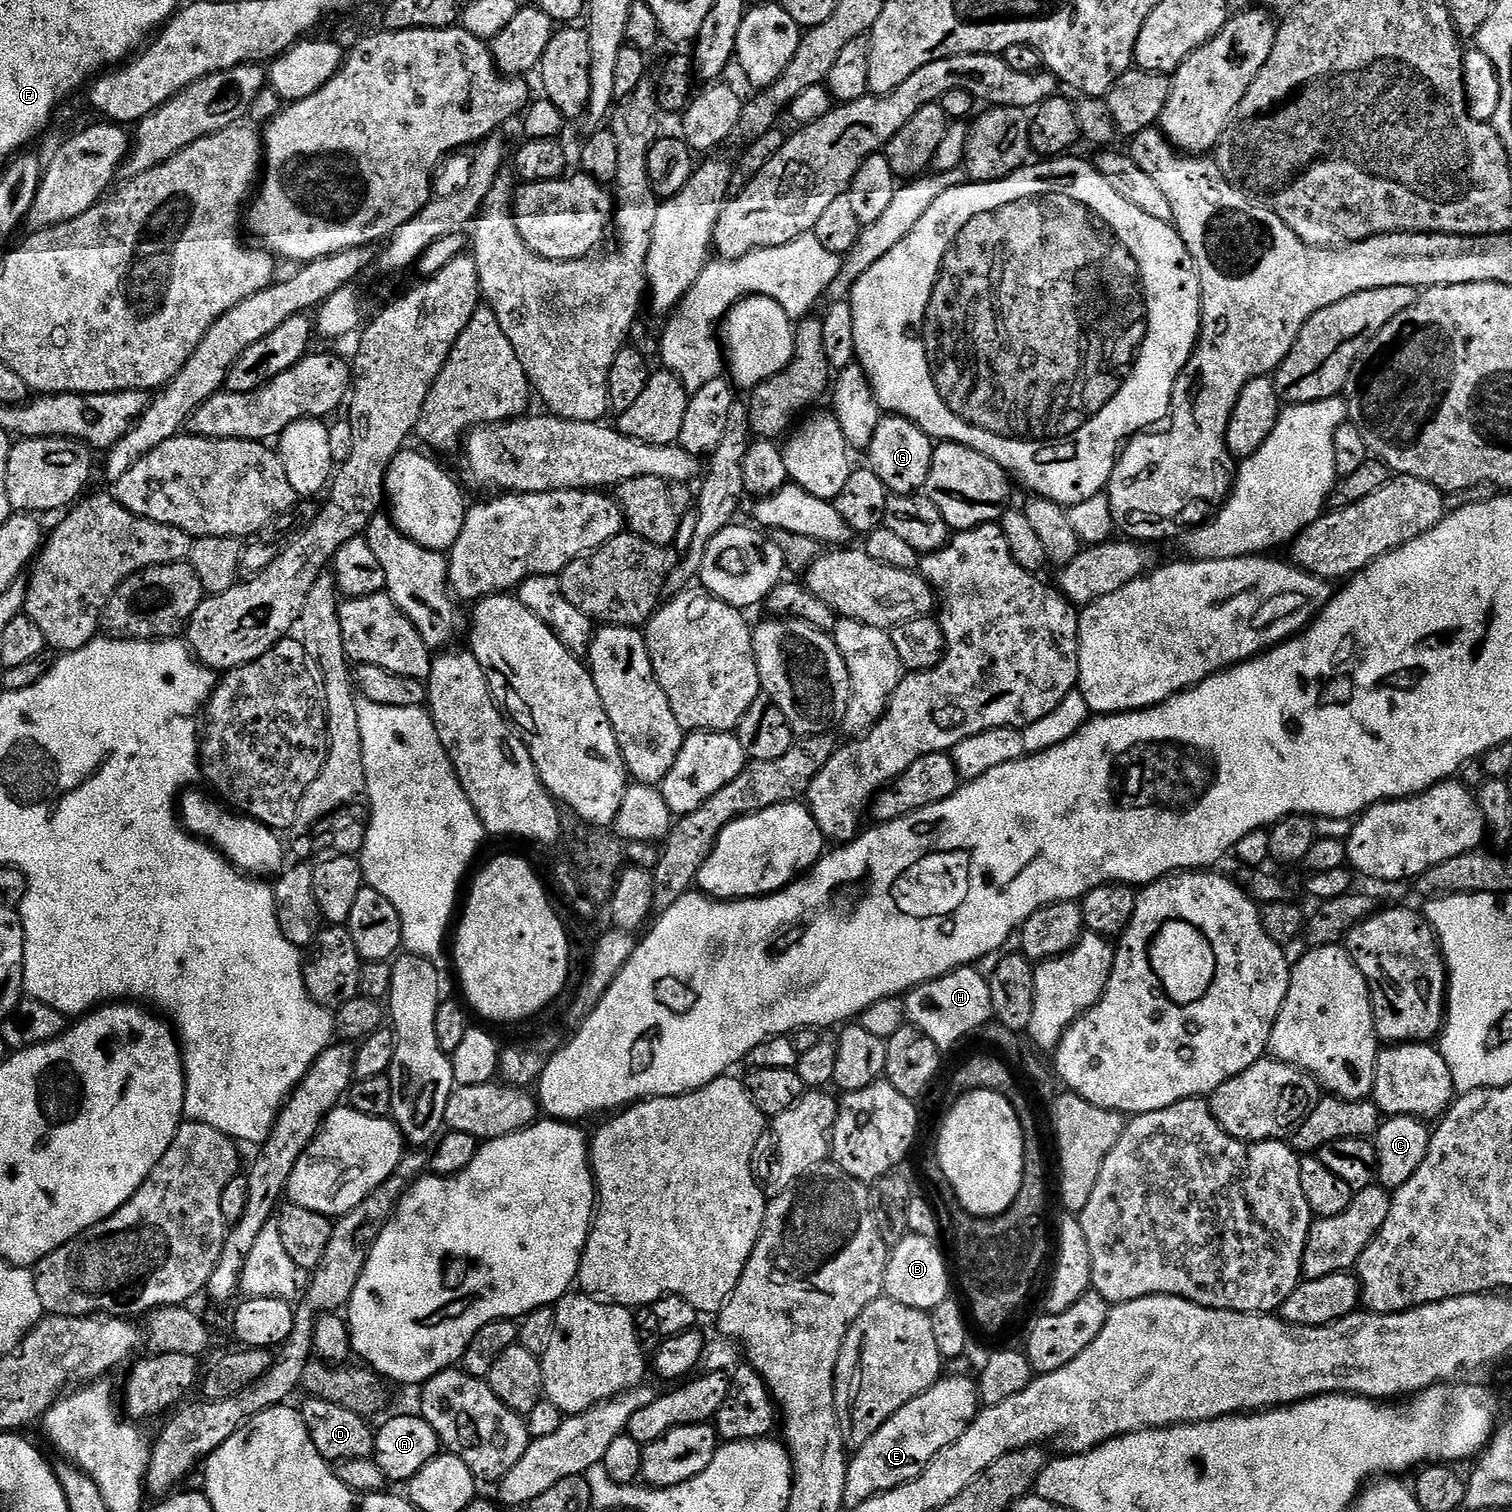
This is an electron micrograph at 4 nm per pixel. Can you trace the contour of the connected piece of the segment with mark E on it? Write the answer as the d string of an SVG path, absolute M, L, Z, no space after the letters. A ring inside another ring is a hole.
M945 1375L928 1391L911 1399L906 1406L889 1418L865 1446L858 1448L849 1459L846 1489L843 1494L845 1509L856 1506L880 1492L912 1481L942 1450L946 1450L980 1415L982 1405L978 1384L971 1375Z

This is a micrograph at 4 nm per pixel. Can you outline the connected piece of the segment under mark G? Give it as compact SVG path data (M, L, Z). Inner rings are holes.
M885 415L874 430L874 438L866 450L867 467L887 486L889 493L898 496L911 496L919 493L930 474L930 462L934 441L914 422L904 416Z

